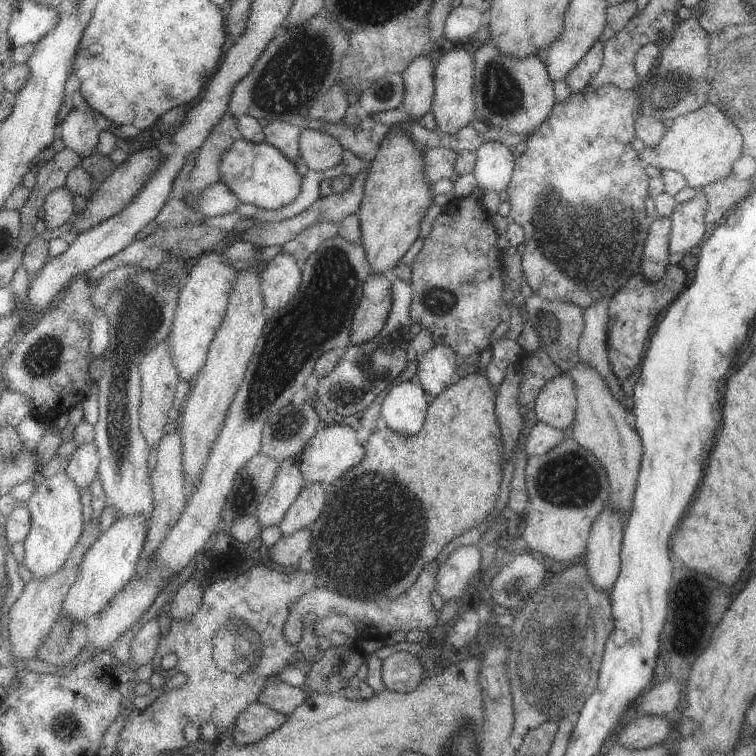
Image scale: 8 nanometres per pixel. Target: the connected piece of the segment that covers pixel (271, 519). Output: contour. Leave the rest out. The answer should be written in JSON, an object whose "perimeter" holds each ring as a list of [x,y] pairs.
{"perimeter":[[[289,456],[277,464],[273,482],[269,486],[269,492],[259,502],[257,510],[253,512],[257,516],[257,522],[261,528],[269,528],[273,524],[279,524],[287,508],[295,502],[297,494],[305,486],[305,480],[299,472],[299,456]]]}

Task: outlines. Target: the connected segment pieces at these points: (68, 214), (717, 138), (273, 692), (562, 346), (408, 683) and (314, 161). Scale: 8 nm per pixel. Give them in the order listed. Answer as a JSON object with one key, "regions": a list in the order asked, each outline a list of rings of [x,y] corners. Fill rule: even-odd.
{"regions":[[[[61,186],[61,188],[53,188],[43,202],[43,220],[45,220],[45,230],[49,228],[57,228],[63,226],[65,222],[69,222],[75,214],[75,206],[71,202],[71,192]]],[[[705,104],[697,108],[695,112],[687,112],[673,120],[673,124],[667,128],[663,138],[653,148],[645,148],[637,154],[637,158],[645,166],[653,166],[671,172],[679,172],[687,186],[693,190],[701,190],[707,184],[715,184],[719,180],[725,180],[731,174],[731,166],[737,158],[741,158],[743,150],[743,134],[737,130],[737,126],[717,108],[715,104]]],[[[269,680],[269,682],[265,682],[265,686],[261,688],[261,692],[257,694],[255,700],[269,706],[275,712],[289,716],[297,706],[301,706],[307,700],[305,692],[307,690],[303,690],[303,688],[295,688],[285,682]]],[[[531,294],[529,298],[519,300],[517,306],[533,324],[533,332],[539,338],[539,346],[561,368],[561,372],[565,374],[569,368],[573,368],[579,360],[577,352],[579,352],[579,338],[583,330],[583,308],[571,302],[563,302],[563,300],[547,300],[539,294]]],[[[393,652],[381,660],[381,680],[387,690],[409,692],[421,684],[421,660],[409,652]]],[[[305,130],[299,136],[299,162],[307,166],[307,172],[325,172],[341,162],[343,146],[331,134],[323,130]]]]}

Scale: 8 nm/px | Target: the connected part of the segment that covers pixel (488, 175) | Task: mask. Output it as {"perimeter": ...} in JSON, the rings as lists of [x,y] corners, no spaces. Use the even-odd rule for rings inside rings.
{"perimeter":[[[485,142],[475,150],[475,168],[473,176],[477,188],[483,192],[501,192],[507,190],[513,176],[515,160],[509,152],[509,146],[501,142]]]}

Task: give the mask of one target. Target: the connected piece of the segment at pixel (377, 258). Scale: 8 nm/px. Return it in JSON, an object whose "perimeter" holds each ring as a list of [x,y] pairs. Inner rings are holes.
{"perimeter":[[[389,132],[375,152],[373,162],[367,166],[363,200],[355,212],[359,220],[359,244],[365,250],[371,276],[381,276],[401,262],[417,240],[419,224],[431,202],[431,188],[423,172],[423,152],[415,148],[405,132]]]}

